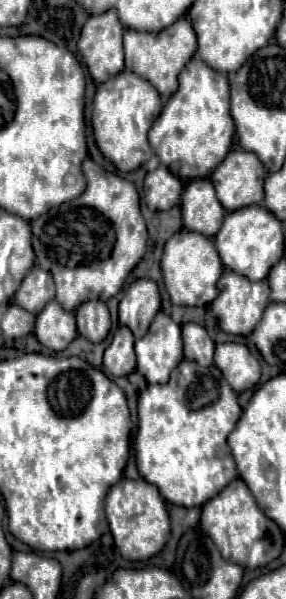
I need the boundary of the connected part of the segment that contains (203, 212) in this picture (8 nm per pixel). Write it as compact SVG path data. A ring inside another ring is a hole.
M208 178L192 180L182 194L182 220L184 228L214 236L224 220L224 208L220 206L214 186Z

